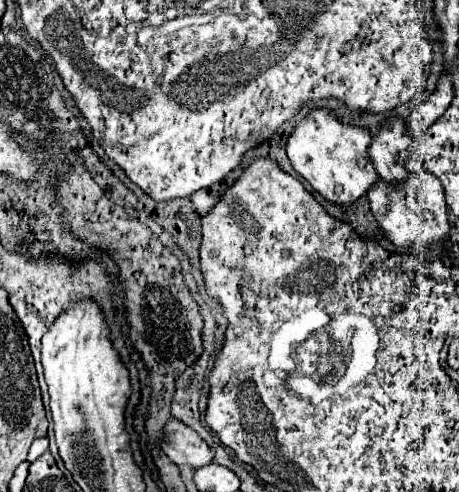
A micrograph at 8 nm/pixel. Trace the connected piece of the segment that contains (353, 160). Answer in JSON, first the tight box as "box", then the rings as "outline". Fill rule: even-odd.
{"box":[286,109,378,205],"outline":[[[312,109],[294,131],[288,135],[286,153],[296,169],[322,197],[338,205],[350,205],[358,197],[366,195],[372,183],[378,179],[372,159],[366,149],[372,141],[368,127],[358,127],[354,123],[342,123],[332,109]]]}

